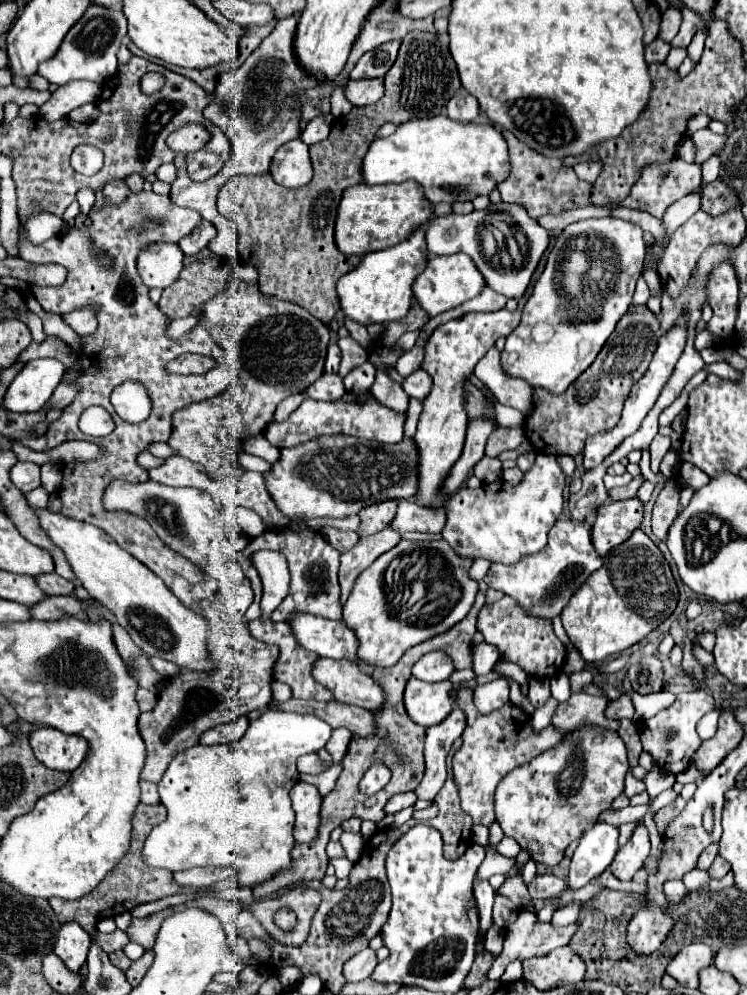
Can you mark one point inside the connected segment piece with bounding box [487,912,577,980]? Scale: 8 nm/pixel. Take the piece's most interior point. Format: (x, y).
(524, 939)

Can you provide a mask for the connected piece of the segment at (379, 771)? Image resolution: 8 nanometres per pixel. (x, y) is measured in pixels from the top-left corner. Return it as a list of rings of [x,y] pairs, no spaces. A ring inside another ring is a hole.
[[[373,764],[373,766],[367,770],[367,774],[363,776],[359,788],[361,788],[363,794],[375,794],[377,790],[381,790],[381,788],[387,784],[389,778],[391,778],[391,772],[389,772],[383,764],[377,764],[377,766]]]

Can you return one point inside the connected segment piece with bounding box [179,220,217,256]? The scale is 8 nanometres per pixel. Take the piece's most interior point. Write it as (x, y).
(205, 232)

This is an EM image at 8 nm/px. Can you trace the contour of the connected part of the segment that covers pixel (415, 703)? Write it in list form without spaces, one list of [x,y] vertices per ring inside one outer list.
[[[411,678],[405,688],[407,714],[411,716],[413,722],[425,728],[443,722],[453,710],[453,698],[449,698],[449,692],[453,690],[455,684],[451,680],[429,684]]]

